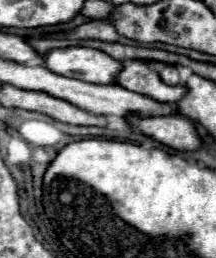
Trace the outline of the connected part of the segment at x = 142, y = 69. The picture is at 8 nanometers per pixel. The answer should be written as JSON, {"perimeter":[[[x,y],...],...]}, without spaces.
{"perimeter":[[[137,59],[123,63],[115,81],[117,81],[117,85],[121,85],[129,91],[135,91],[139,95],[151,97],[159,103],[175,103],[185,95],[183,85],[177,85],[177,87],[165,85],[159,79],[159,73],[153,71],[147,61],[137,61]]]}

